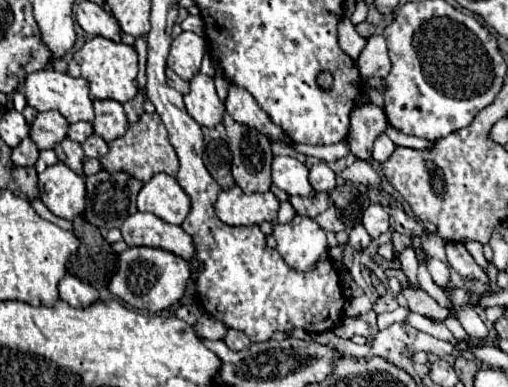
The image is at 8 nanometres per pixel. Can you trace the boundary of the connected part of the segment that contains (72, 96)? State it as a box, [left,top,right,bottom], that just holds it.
[18,67,94,123]

